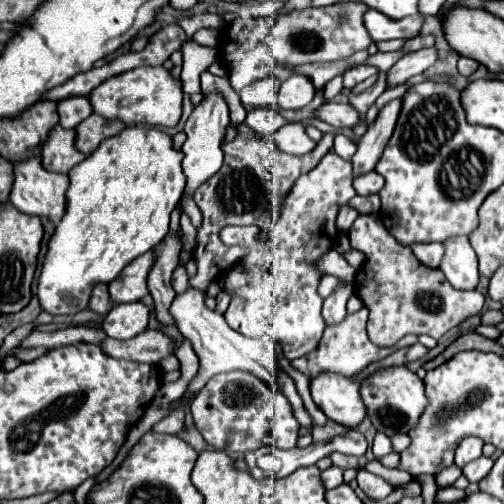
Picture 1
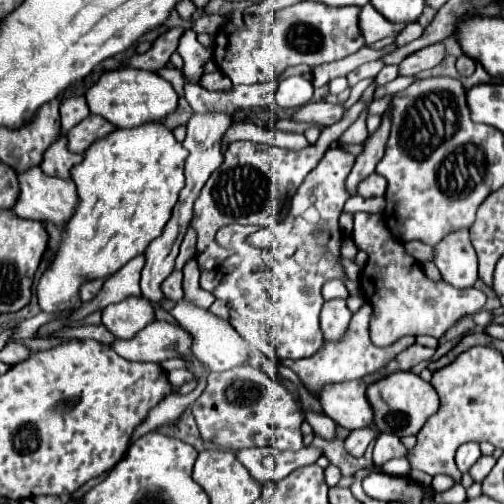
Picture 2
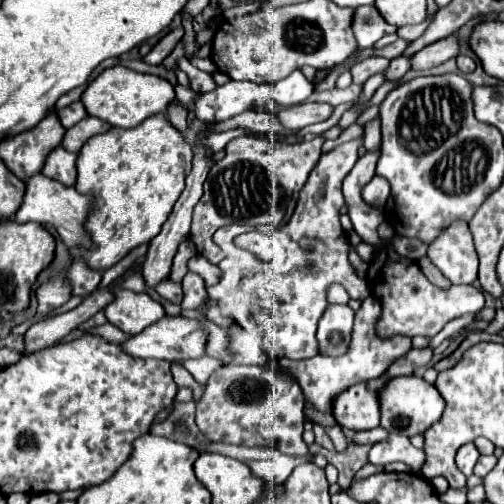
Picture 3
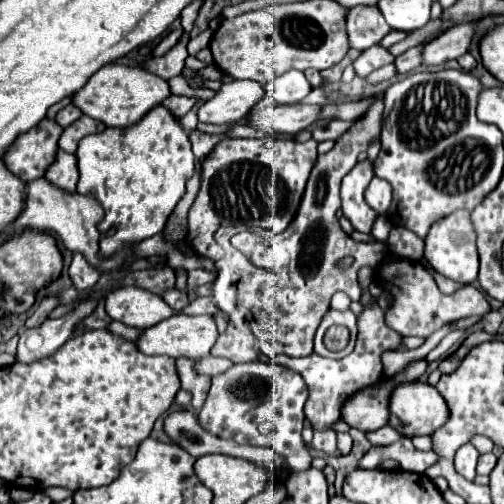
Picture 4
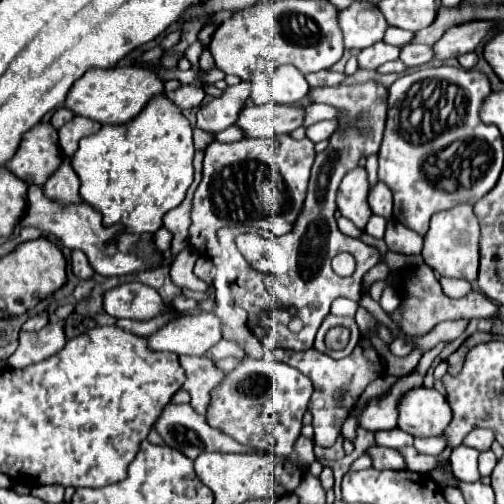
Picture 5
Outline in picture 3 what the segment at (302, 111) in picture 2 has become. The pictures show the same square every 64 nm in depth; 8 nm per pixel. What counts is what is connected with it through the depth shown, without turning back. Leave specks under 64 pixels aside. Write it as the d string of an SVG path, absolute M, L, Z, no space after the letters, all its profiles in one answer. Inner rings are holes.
M310 102L296 104L290 108L280 108L280 112L276 112L282 126L288 130L302 130L308 124L326 120L330 114L332 114L330 104L310 104Z

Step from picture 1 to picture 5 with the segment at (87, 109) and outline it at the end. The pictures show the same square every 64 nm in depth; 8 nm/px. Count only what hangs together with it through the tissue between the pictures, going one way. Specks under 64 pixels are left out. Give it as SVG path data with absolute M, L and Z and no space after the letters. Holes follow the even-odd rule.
M60 108L60 110L56 110L54 114L52 114L52 118L50 118L50 122L54 124L54 128L56 130L60 130L66 122L70 122L74 118L74 114L70 112L70 110L66 110L66 108Z

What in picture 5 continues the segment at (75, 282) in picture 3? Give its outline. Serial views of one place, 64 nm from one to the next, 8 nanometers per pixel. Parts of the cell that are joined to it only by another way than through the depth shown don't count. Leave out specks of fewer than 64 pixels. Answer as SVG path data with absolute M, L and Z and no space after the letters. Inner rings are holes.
M72 250L70 262L72 262L72 272L78 278L84 280L84 278L90 278L94 274L94 270L92 270L92 266L90 266L90 262L88 262L88 258L86 258L86 254L82 250Z

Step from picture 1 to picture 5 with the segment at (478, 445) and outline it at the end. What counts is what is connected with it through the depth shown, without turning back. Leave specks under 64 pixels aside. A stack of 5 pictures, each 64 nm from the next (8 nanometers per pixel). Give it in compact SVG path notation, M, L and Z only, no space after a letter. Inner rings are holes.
M456 446L450 456L450 466L452 466L454 476L462 482L478 482L480 480L478 450L474 450L474 448Z

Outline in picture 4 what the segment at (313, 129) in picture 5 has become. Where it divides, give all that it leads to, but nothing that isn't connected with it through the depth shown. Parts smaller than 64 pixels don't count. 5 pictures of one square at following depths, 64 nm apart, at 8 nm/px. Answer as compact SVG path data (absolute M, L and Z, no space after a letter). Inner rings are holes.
M332 120L330 124L326 126L316 126L312 130L312 138L316 138L318 142L322 140L336 140L344 130L348 130L351 125L354 123L354 120L348 122L344 120Z

